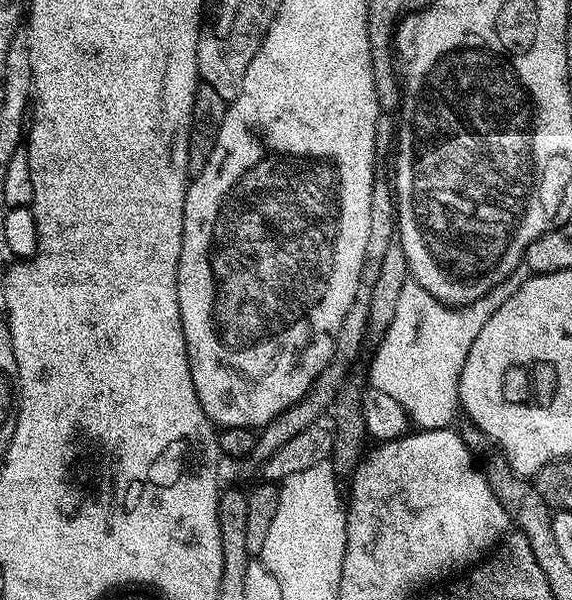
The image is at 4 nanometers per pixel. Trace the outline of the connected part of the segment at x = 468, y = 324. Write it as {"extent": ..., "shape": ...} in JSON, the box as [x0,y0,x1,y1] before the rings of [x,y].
{"extent":[370,260,533,431],"shape":[[[523,260],[514,269],[508,279],[502,280],[492,288],[486,296],[482,296],[476,303],[463,306],[444,305],[438,299],[428,294],[426,290],[413,280],[407,280],[400,292],[399,301],[396,302],[395,317],[392,324],[377,343],[376,356],[370,364],[370,382],[378,391],[391,395],[400,405],[405,407],[405,412],[410,415],[411,421],[423,431],[428,429],[444,429],[453,425],[455,414],[459,413],[458,403],[459,378],[463,370],[464,359],[468,350],[472,348],[480,331],[484,330],[492,314],[516,294],[516,290],[530,277],[533,272]]]}

